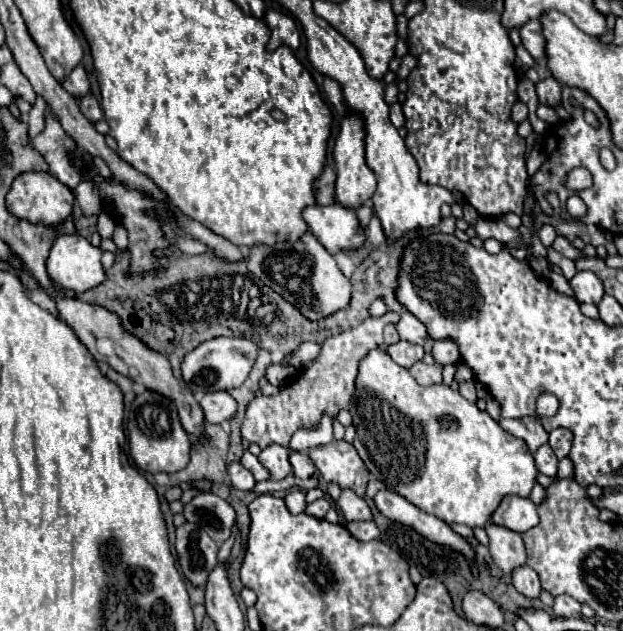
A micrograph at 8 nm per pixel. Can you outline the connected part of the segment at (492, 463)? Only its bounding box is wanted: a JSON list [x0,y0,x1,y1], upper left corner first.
[350,347,538,529]

